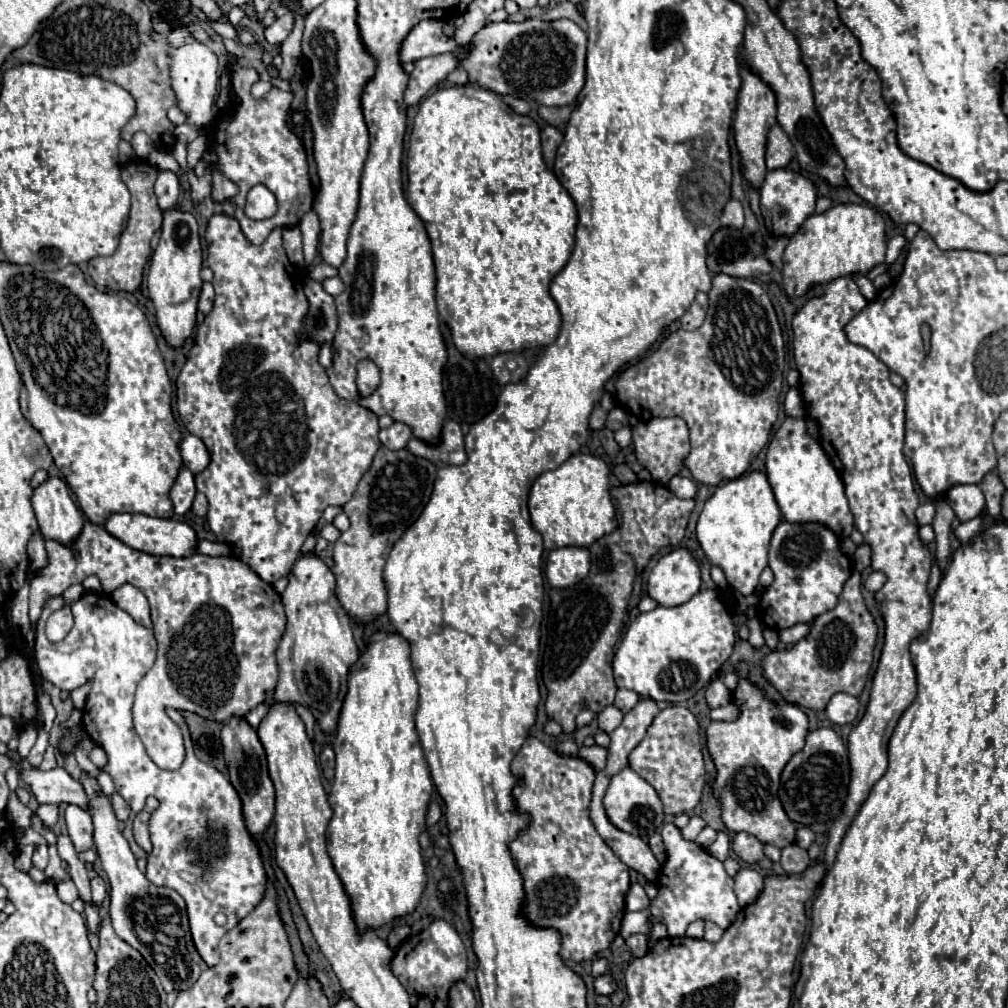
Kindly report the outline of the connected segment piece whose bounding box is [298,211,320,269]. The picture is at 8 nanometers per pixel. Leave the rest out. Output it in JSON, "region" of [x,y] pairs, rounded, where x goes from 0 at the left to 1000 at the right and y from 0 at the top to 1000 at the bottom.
{"region":[[[312,209],[304,211],[296,225],[298,225],[300,235],[302,235],[302,261],[304,261],[304,267],[306,267],[310,263],[312,255],[313,255],[313,243],[315,243],[315,231],[317,231],[315,213]]]}

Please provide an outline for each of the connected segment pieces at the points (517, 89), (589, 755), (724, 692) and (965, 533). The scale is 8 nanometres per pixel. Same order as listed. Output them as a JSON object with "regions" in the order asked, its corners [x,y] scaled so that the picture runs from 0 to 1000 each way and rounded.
{"regions":[[[[524,19],[520,23],[484,23],[472,33],[468,41],[468,53],[456,51],[456,64],[464,70],[466,82],[482,86],[494,94],[512,94],[536,104],[567,104],[581,78],[581,33],[563,19],[548,23],[536,19]]],[[[587,739],[587,741],[575,741],[573,751],[577,751],[581,757],[585,757],[591,765],[599,763],[599,741]]],[[[710,672],[706,674],[706,678],[700,682],[700,695],[702,699],[708,703],[708,701],[718,701],[726,695],[726,688],[722,686],[722,682]]],[[[968,513],[968,515],[964,515],[964,517],[952,519],[946,529],[948,529],[948,533],[952,535],[952,539],[962,539],[962,537],[972,529],[972,523],[974,523],[974,513]]]]}

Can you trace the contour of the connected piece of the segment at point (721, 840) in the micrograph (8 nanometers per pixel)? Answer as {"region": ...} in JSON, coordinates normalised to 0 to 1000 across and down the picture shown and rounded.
{"region":[[[712,824],[712,832],[704,838],[702,844],[708,850],[712,850],[714,854],[718,854],[724,848],[724,830],[722,830],[722,824]]]}

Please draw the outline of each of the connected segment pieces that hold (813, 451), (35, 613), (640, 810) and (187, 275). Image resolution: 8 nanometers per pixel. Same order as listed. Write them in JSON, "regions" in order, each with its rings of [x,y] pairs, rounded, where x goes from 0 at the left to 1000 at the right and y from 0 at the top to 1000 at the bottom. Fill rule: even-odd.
{"regions":[[[[780,414],[776,424],[768,430],[760,447],[760,473],[780,517],[817,519],[833,533],[841,533],[845,529],[847,513],[837,491],[837,479],[821,457],[815,443],[812,441],[812,438],[808,438],[800,430],[798,416]]],[[[85,517],[77,537],[73,541],[58,541],[56,537],[46,537],[48,561],[38,564],[30,576],[30,626],[24,630],[28,644],[32,646],[36,618],[50,592],[62,590],[71,578],[81,578],[87,570],[95,570],[105,588],[111,588],[111,580],[129,578],[135,580],[147,594],[151,606],[151,624],[157,636],[157,654],[153,662],[137,678],[133,693],[133,709],[145,713],[143,705],[161,705],[165,701],[177,705],[192,705],[198,711],[222,717],[228,711],[242,711],[248,703],[262,695],[264,686],[274,682],[276,660],[274,642],[284,624],[284,610],[278,590],[270,580],[260,576],[246,561],[234,553],[206,553],[206,551],[187,551],[187,553],[157,553],[135,547],[115,533],[107,531],[101,521]]],[[[625,761],[617,763],[615,767],[611,767],[605,773],[605,779],[601,783],[601,789],[599,789],[597,797],[599,797],[599,803],[601,803],[601,809],[603,809],[605,816],[619,826],[631,828],[631,830],[641,834],[649,824],[653,824],[657,820],[659,805],[657,805],[657,797],[655,797],[653,787],[649,785],[649,781],[645,777],[641,777]],[[635,809],[637,809],[637,824],[635,824]]],[[[177,207],[165,209],[161,219],[161,235],[153,247],[147,267],[147,291],[155,305],[155,320],[171,346],[179,346],[194,324],[196,295],[198,295],[198,267],[200,267],[200,245],[196,233],[196,221],[192,213]]]]}

